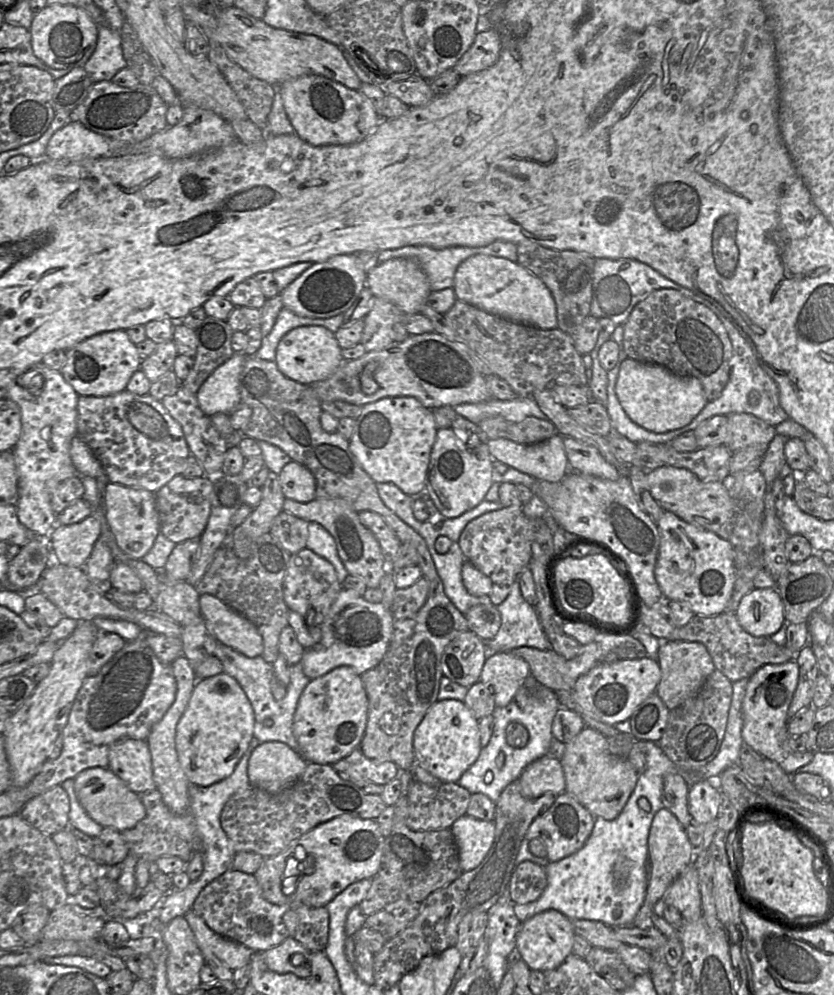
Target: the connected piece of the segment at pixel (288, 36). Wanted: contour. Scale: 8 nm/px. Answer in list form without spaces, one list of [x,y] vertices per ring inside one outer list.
[[[235,6],[220,9],[217,41],[233,62],[270,85],[311,74],[326,77],[352,90],[359,90],[362,84],[336,45],[314,35],[273,28]]]

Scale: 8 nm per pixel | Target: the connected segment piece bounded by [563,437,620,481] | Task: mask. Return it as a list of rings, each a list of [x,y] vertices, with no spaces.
[[[564,437],[563,443],[571,470],[611,481],[620,478],[618,470],[609,464],[596,448],[571,437]]]

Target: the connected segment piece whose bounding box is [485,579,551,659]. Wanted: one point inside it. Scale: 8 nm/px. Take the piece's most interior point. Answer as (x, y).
(520, 627)

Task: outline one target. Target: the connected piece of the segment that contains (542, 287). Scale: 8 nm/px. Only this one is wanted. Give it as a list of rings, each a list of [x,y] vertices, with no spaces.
[[[477,254],[458,267],[452,288],[456,298],[487,313],[544,330],[557,328],[556,304],[547,286],[526,268],[507,258]]]

